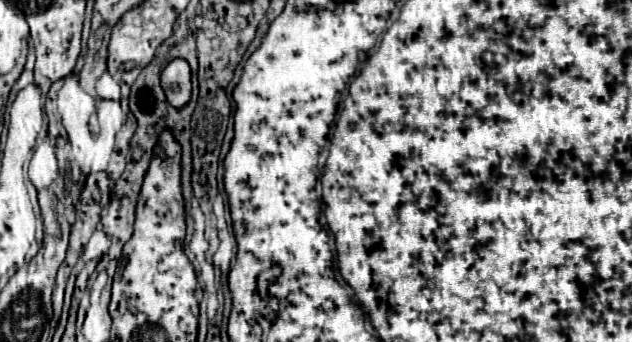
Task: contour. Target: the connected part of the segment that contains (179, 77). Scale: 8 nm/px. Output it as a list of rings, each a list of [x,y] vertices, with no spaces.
[[[178,58],[166,64],[166,68],[162,70],[162,90],[174,108],[182,108],[184,104],[188,104],[192,86],[190,86],[190,66],[186,60]]]

